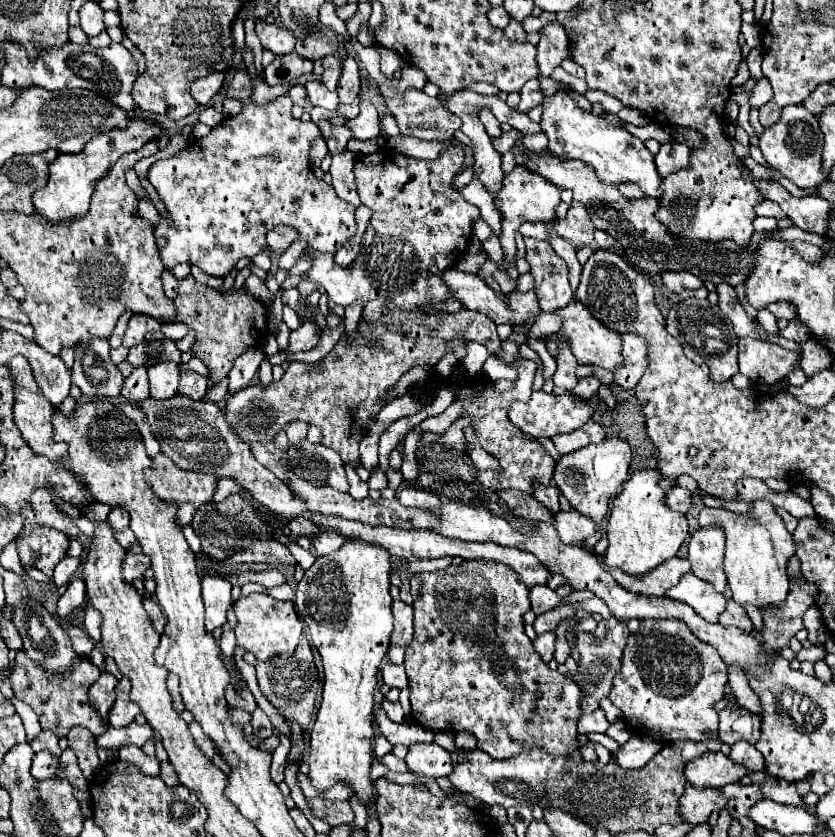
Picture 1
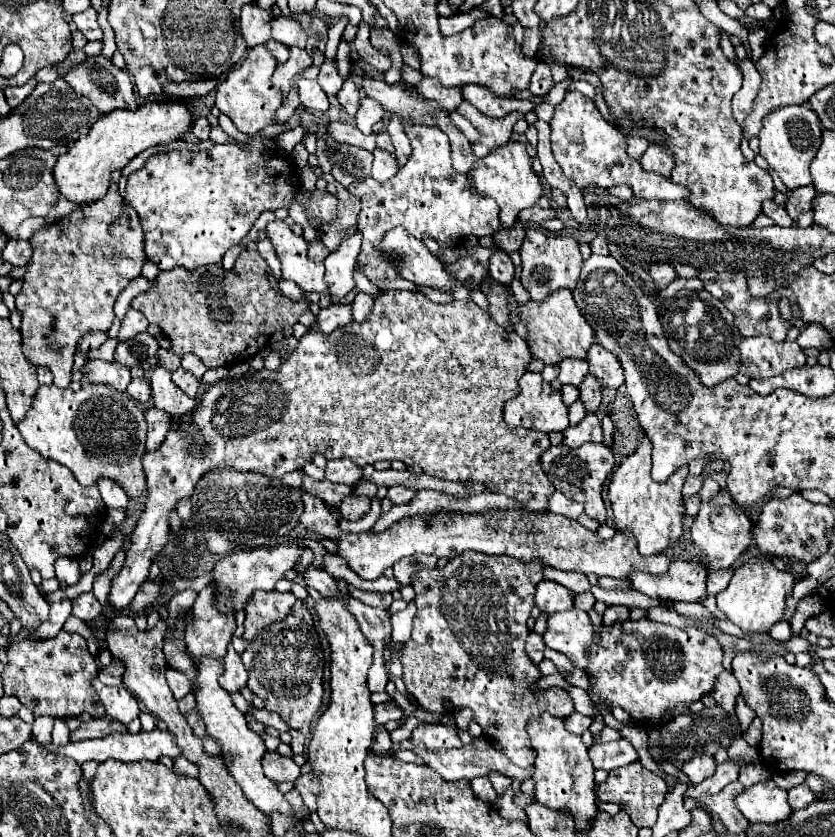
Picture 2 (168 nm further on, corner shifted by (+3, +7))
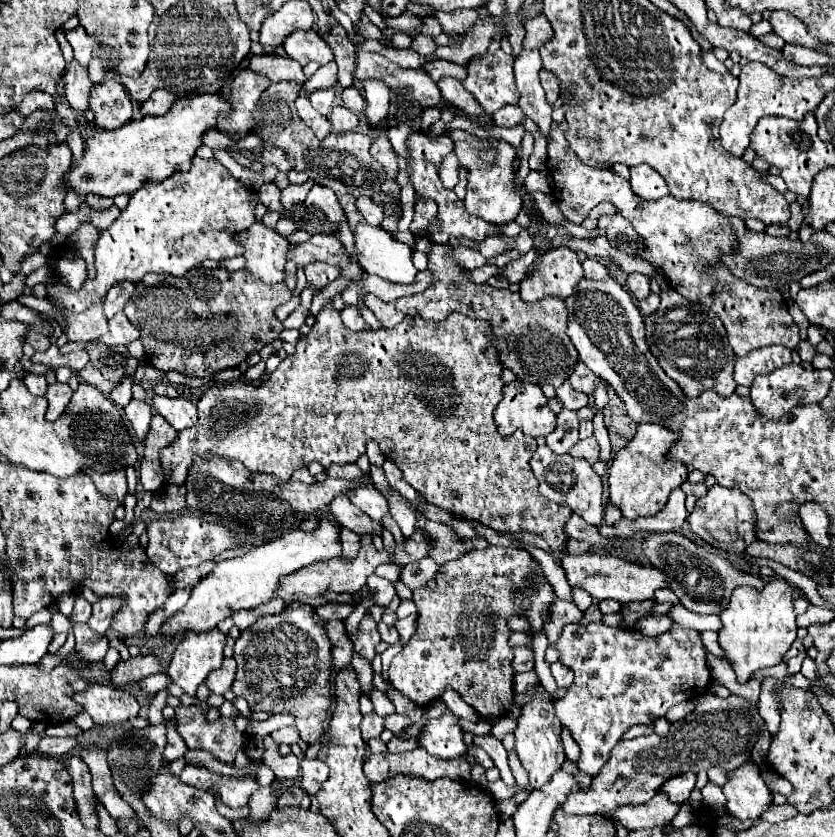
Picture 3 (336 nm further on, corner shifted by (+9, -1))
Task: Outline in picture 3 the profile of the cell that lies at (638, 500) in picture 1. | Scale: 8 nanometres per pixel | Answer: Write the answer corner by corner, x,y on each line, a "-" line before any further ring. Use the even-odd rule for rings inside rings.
643,422
637,426
637,434
633,436
633,440
615,454
609,466
609,498
617,508
621,508
625,518
635,520
641,516
653,516
661,512
673,488
685,482
687,478
685,464
665,458
677,440
679,430
673,432
661,424

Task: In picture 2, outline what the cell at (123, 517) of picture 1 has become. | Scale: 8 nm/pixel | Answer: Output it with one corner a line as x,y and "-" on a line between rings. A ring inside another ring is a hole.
101,478
101,482
97,482
99,486
99,492
101,492
101,498
105,502
105,506
109,508
127,508
129,504
129,498
127,494
121,490
121,486
117,486
115,482
109,482
107,478

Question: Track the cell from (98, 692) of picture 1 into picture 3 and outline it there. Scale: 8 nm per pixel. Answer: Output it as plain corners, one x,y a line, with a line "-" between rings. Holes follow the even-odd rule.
147,654
147,656
139,656
139,658
129,658
127,662
119,662
113,668
113,684
123,686
127,682
139,682
141,678
147,678
149,674
155,672
163,672
163,666
159,662
157,656

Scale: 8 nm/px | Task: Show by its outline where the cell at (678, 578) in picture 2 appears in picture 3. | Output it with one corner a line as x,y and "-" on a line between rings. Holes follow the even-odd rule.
569,554
561,560
561,564
563,564
569,584
573,588
587,590
597,602
601,602
601,600
617,600
621,604
643,602
647,598
653,598
653,592
657,588
667,586
667,578
663,578
663,574
659,574
659,570
647,568
647,566
637,566
637,564
625,562
621,558
613,558
613,556
601,556
601,554
573,556
573,554

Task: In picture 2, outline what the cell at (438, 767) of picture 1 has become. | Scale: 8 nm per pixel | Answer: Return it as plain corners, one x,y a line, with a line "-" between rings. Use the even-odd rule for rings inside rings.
425,724
413,730
411,744
419,746
423,744
427,750
443,750
443,748
457,748
461,746
461,740
455,732
455,728
443,726
443,724

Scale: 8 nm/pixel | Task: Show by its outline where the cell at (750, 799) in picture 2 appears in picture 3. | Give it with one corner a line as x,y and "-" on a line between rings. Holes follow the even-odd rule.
751,760
727,772
723,794
729,800
727,810
739,820
757,820
773,804
771,792

